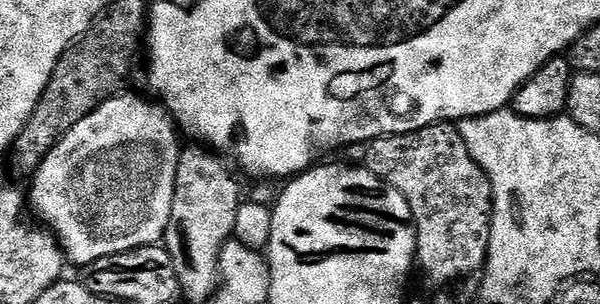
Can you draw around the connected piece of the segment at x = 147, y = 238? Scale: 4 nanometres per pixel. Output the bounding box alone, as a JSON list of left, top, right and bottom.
[27,94,183,269]

